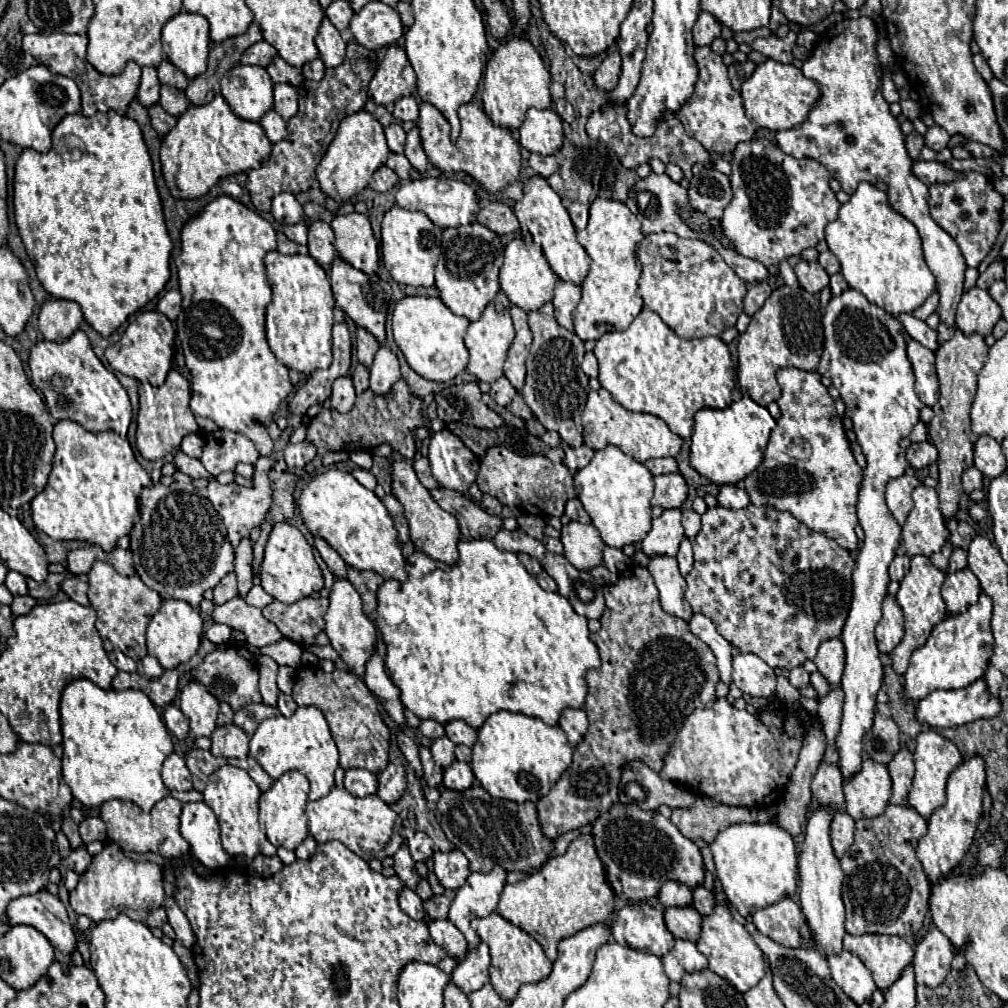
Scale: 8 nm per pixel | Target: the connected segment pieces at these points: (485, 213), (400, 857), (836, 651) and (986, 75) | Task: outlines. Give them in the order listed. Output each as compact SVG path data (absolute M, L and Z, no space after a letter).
M491 201L487 207L483 207L477 213L477 221L497 235L519 231L519 221L515 213L505 203L499 201Z
M403 845L403 847L393 855L393 859L395 859L395 865L393 865L395 875L397 875L409 889L415 889L421 877L419 877L417 871L415 871L415 861L411 859L409 849Z
M839 639L825 641L823 645L819 645L819 651L817 651L813 663L817 665L819 673L829 681L829 685L833 685L833 687L839 685L841 675L843 675L843 667L845 667L843 643Z
M980 53L975 54L973 56L973 63L977 72L981 75L981 77L983 77L983 79L987 83L994 78L990 67L988 66L987 62L985 61L985 59L982 57Z

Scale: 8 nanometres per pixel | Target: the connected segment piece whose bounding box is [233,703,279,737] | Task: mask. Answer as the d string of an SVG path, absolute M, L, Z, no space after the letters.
M259 703L259 705L247 705L247 707L243 707L243 709L239 709L235 713L233 723L239 725L251 737L261 721L265 721L269 717L277 717L277 715L279 715L279 711L273 709L273 707L269 707L269 705L263 705L263 703Z

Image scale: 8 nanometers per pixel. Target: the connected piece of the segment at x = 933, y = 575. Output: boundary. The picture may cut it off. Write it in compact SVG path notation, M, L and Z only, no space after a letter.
M915 555L911 557L911 569L909 573L905 575L905 579L901 581L901 589L895 597L895 601L899 603L899 607L903 609L903 617L905 617L905 637L901 639L901 643L893 649L891 653L891 659L893 659L893 669L897 675L903 675L907 665L909 665L909 657L911 653L923 645L931 633L931 629L943 621L947 609L945 609L945 603L941 599L941 585L943 585L943 579L945 579L945 573L939 571L927 557L923 555Z

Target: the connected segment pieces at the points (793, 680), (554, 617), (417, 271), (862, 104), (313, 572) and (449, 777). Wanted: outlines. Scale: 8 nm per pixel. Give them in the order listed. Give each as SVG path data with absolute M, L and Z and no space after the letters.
M795 667L789 671L789 683L797 689L805 687L805 685L809 685L809 673L803 667Z
M475 539L475 541L461 541L459 543L459 563L457 565L443 565L441 561L435 561L427 557L421 551L415 551L413 555L407 557L407 573L409 579L405 583L401 581L385 581L377 589L377 627L383 635L383 641L387 645L387 659L385 665L391 671L391 681L401 689L401 703L413 711L419 719L433 719L445 725L447 721L453 719L463 719L467 725L473 729L479 729L485 719L495 713L495 711L511 711L511 713L523 713L529 717L537 717L547 725L557 725L559 715L563 709L581 709L585 705L587 697L587 681L585 673L593 667L601 665L597 645L589 639L589 629L587 629L587 617L577 615L569 601L561 597L559 593L551 593L539 587L533 575L527 573L527 569L521 565L515 553L509 551L499 551L489 539Z
M391 207L383 221L381 221L381 255L383 255L383 263L387 267L387 271L391 273L393 281L401 283L401 285L423 285L423 287L431 287L435 283L433 279L433 271L435 271L435 263L441 255L441 229L435 227L429 217L421 211L407 211L401 207Z
M855 17L849 21L843 19L827 29L813 55L801 67L805 77L815 79L821 85L821 99L801 127L777 131L777 147L795 159L809 157L819 161L849 195L857 189L859 181L887 183L891 207L909 219L921 235L925 263L937 279L939 305L935 313L941 323L953 327L955 311L963 295L963 273L967 265L957 243L929 215L927 185L911 173L913 161L907 155L905 137L881 95L881 71L875 41L877 31L869 17Z
M275 523L265 545L265 559L261 565L261 587L283 603L295 603L315 591L323 589L323 573L313 557L313 549L303 533L289 523Z
M451 763L445 773L443 773L443 785L447 789L455 789L455 791L465 791L473 785L475 781L475 775L471 771L471 767L467 763Z

